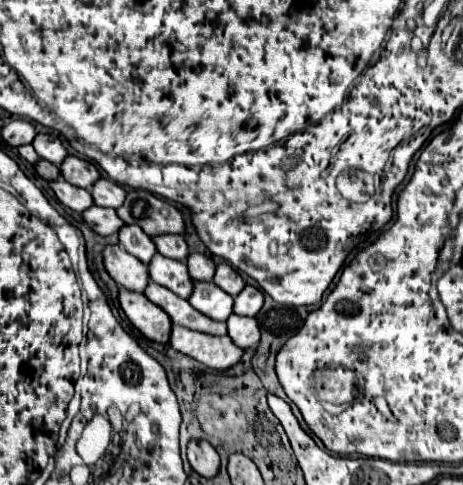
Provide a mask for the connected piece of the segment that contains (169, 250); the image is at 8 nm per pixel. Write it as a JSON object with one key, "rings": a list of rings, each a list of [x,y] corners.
{"rings":[[[160,235],[158,239],[154,239],[154,243],[164,257],[170,257],[176,261],[186,261],[190,255],[188,245],[182,235]]]}

